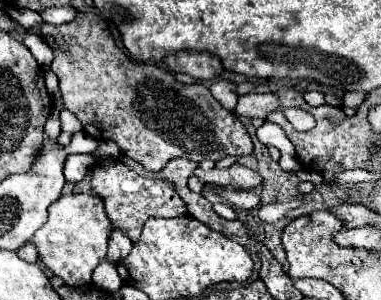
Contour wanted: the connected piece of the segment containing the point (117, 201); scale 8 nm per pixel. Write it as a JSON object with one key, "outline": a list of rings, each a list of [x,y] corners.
{"outline":[[[119,159],[99,161],[93,167],[91,187],[103,199],[105,213],[113,229],[123,231],[133,243],[139,241],[141,227],[149,217],[179,217],[187,213],[187,207],[183,205],[181,197],[175,193],[175,189],[167,181],[155,181],[155,179],[135,175],[135,171],[131,171]]]}

